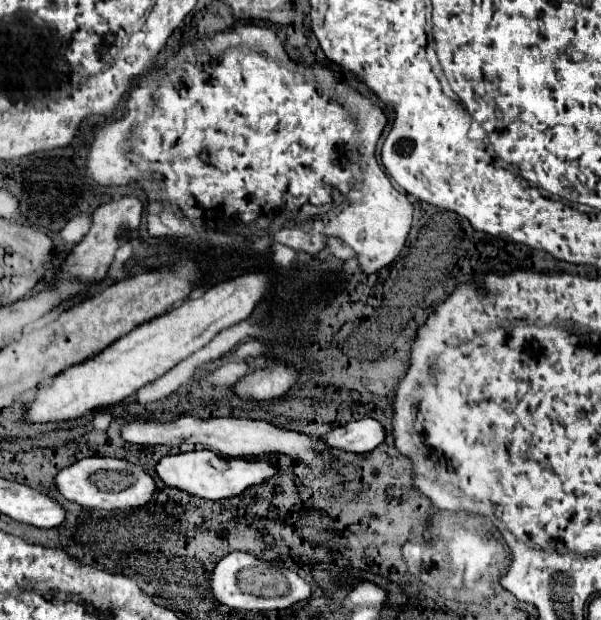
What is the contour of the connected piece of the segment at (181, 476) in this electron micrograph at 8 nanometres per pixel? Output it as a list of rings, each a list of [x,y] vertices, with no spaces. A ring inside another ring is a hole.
[[[203,449],[203,451],[189,451],[189,453],[163,457],[157,463],[155,471],[167,487],[185,491],[189,495],[197,495],[201,499],[225,499],[225,497],[241,495],[245,489],[269,481],[279,473],[279,463],[261,457],[253,457],[253,459],[221,457],[209,449]]]

